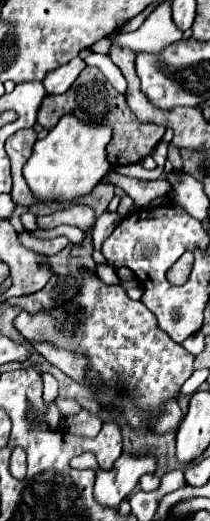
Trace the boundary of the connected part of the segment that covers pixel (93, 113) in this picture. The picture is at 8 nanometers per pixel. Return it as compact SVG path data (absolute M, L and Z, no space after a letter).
M87 66L79 78L73 82L73 86L61 94L61 96L45 96L43 104L39 108L39 116L37 122L51 130L61 116L65 114L73 114L77 116L81 122L85 124L107 124L113 128L113 138L111 144L107 146L107 158L113 166L125 166L125 164L135 164L141 162L143 158L151 156L151 152L155 150L155 146L161 142L163 134L165 134L165 126L157 126L157 124L141 124L135 114L129 110L125 96L119 94L109 82L107 78L101 74L99 68L91 68Z

